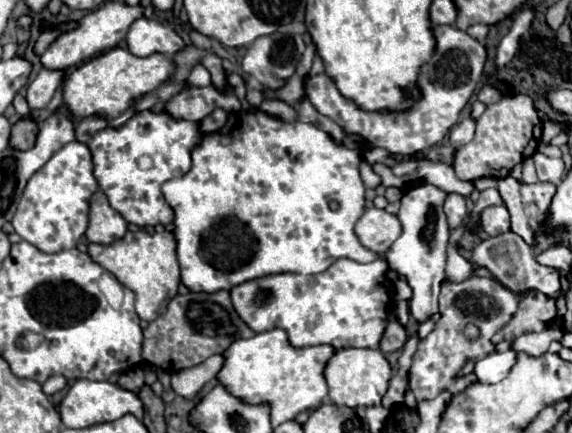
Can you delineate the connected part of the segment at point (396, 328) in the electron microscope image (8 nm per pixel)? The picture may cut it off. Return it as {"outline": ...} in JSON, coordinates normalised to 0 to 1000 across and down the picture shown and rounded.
{"outline":[[[682,723],[682,727],[675,732],[671,778],[664,783],[661,806],[664,806],[671,820],[689,815],[689,811],[696,811],[696,806],[703,806],[703,801],[706,801],[710,783],[713,783],[713,778],[710,778],[710,760],[706,760],[706,755],[703,755],[703,746],[696,741],[692,723]]]}

